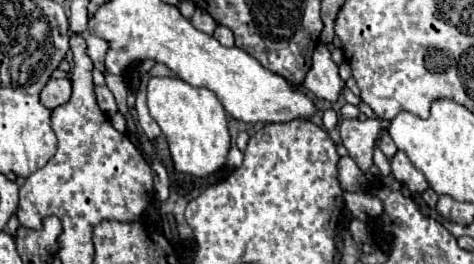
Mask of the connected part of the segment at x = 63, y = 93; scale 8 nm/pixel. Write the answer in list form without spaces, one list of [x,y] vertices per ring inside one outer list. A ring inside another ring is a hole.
[[[50,78],[50,82],[44,86],[44,90],[40,94],[40,102],[48,110],[54,110],[54,108],[58,108],[70,100],[70,92],[72,92],[72,84],[68,78],[64,78],[64,80]]]

